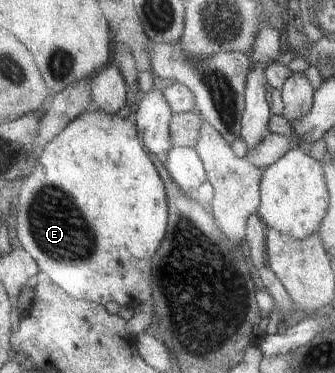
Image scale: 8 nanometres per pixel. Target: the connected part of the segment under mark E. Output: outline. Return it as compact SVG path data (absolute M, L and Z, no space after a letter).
M88 109L82 116L79 116L66 126L66 130L52 142L48 143L39 156L37 164L32 168L32 172L21 180L19 185L18 199L18 226L17 239L24 250L32 255L41 271L44 271L64 292L78 300L87 300L96 304L106 306L110 303L120 304L120 306L138 306L140 302L152 302L152 256L156 254L158 246L162 244L166 230L168 230L168 220L170 220L169 198L162 180L161 173L158 172L157 165L154 164L140 140L140 133L137 130L136 121L130 118L121 118L120 115L112 114L102 110Z

